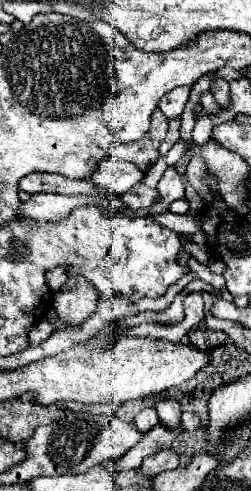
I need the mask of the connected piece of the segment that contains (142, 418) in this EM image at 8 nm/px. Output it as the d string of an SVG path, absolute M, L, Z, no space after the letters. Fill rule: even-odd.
M145 408L145 410L141 410L137 416L135 416L135 420L133 420L133 426L139 430L139 432L149 432L155 424L159 422L159 416L157 416L157 412L155 410L151 410L151 408Z

